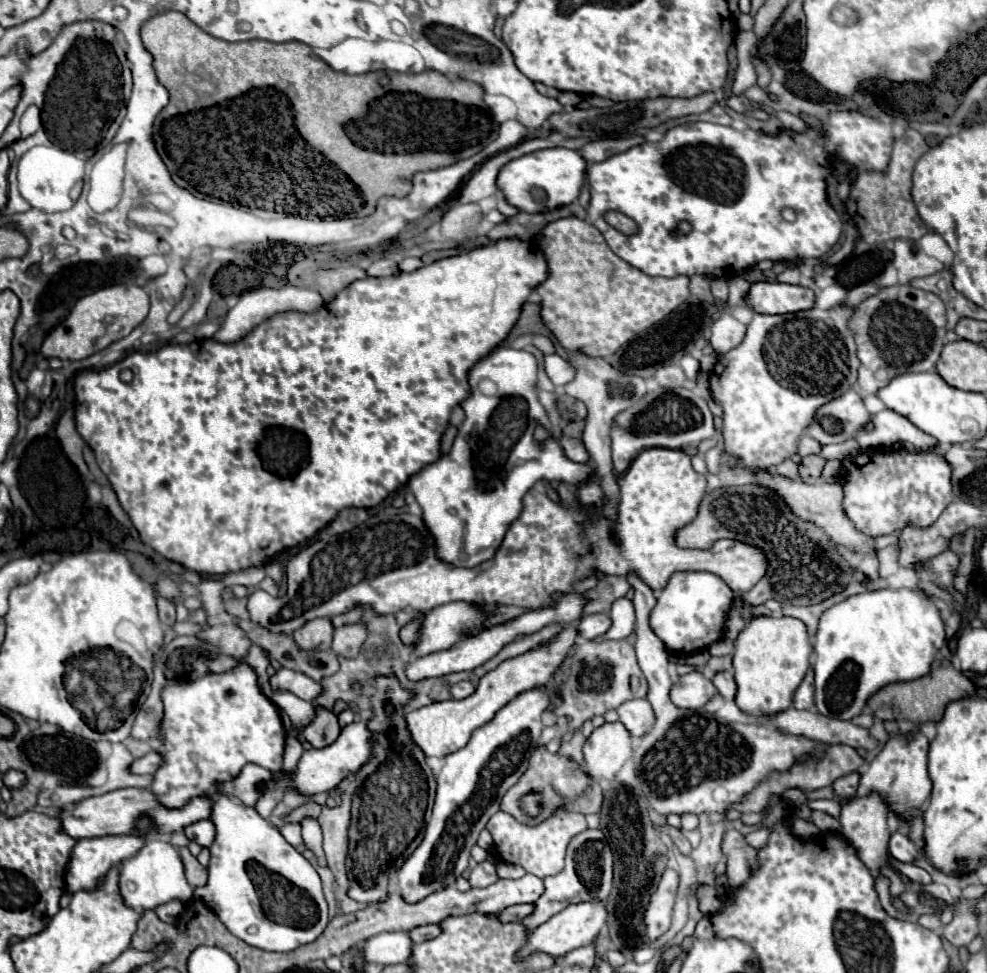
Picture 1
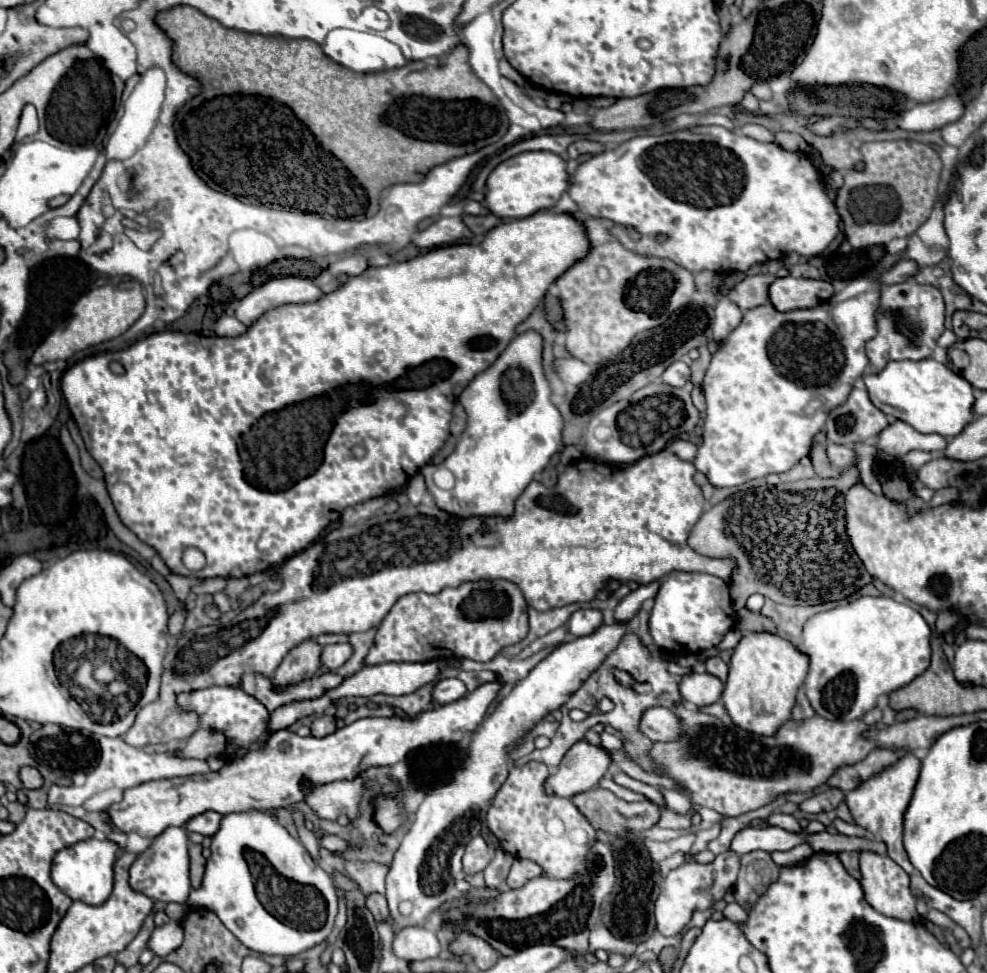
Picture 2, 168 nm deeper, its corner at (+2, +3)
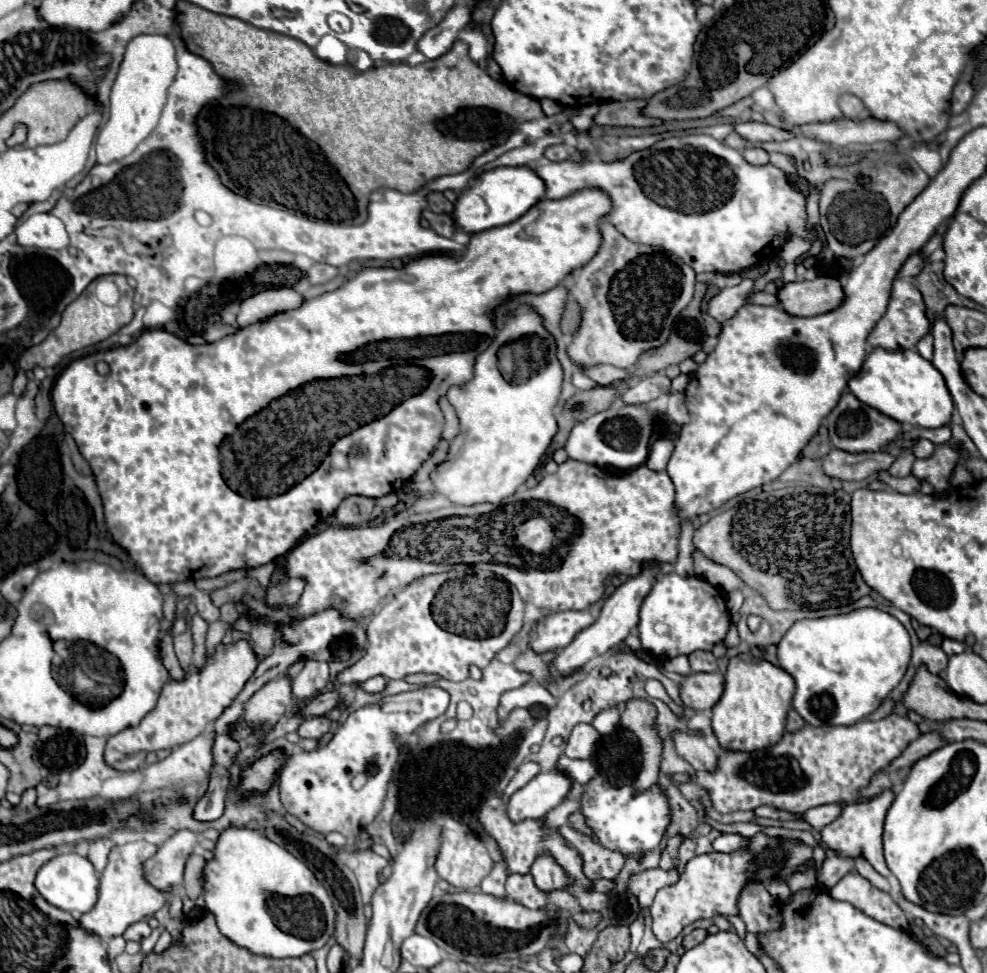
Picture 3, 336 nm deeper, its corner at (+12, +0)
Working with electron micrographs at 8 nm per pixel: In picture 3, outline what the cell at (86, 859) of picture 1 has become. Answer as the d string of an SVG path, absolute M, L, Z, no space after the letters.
M70 851L70 853L60 853L60 855L52 857L46 865L42 865L36 875L34 885L48 903L52 903L68 913L88 913L96 905L100 881L96 877L92 863L88 863L88 857L82 857L74 851Z

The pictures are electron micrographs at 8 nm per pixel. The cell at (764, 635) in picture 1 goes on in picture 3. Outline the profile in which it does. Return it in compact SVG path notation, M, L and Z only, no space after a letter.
M740 653L730 659L724 675L724 693L712 709L712 729L720 747L732 751L756 751L780 741L784 733L786 713L794 695L792 675L780 671L778 665Z

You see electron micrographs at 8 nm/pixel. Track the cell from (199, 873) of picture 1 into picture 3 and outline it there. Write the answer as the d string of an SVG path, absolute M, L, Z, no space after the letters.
M192 853L188 857L188 863L186 863L186 869L184 869L184 889L188 893L190 899L196 899L202 895L202 869L204 869L206 861Z

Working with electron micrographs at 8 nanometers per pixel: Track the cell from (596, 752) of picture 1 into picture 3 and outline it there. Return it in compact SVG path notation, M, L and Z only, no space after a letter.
M560 769L538 773L530 783L518 789L508 803L508 817L512 821L538 819L550 809L558 807L572 789L572 779Z

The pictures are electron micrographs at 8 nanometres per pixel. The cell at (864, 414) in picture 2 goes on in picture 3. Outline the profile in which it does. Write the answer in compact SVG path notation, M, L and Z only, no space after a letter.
M844 393L838 401L838 405L832 409L832 413L824 419L824 427L828 429L830 435L830 443L836 449L848 451L848 453L862 453L862 451L880 451L886 443L894 441L896 435L900 433L900 425L878 413L876 409L864 405L862 401L858 401L852 393Z

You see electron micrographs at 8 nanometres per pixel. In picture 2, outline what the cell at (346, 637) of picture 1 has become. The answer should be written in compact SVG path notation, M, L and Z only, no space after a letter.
M330 644L330 646L322 648L320 662L322 662L324 668L336 670L336 668L340 668L350 658L350 654L352 654L350 644Z

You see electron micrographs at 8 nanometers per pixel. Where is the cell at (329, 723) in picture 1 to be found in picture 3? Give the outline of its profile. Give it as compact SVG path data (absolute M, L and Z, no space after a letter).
M312 717L302 721L298 735L300 737L310 737L310 739L320 739L328 729L330 729L330 719L328 717Z

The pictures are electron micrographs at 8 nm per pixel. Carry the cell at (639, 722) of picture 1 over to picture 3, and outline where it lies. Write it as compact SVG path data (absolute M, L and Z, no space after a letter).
M674 731L674 749L676 753L686 759L694 769L706 769L712 771L716 767L716 751L706 745L706 741L700 735L688 733L688 731Z

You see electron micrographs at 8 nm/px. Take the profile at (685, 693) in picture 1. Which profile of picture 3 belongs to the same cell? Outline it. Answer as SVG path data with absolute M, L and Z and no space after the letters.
M692 673L680 685L680 699L684 707L694 711L712 709L724 691L724 677L720 673Z

